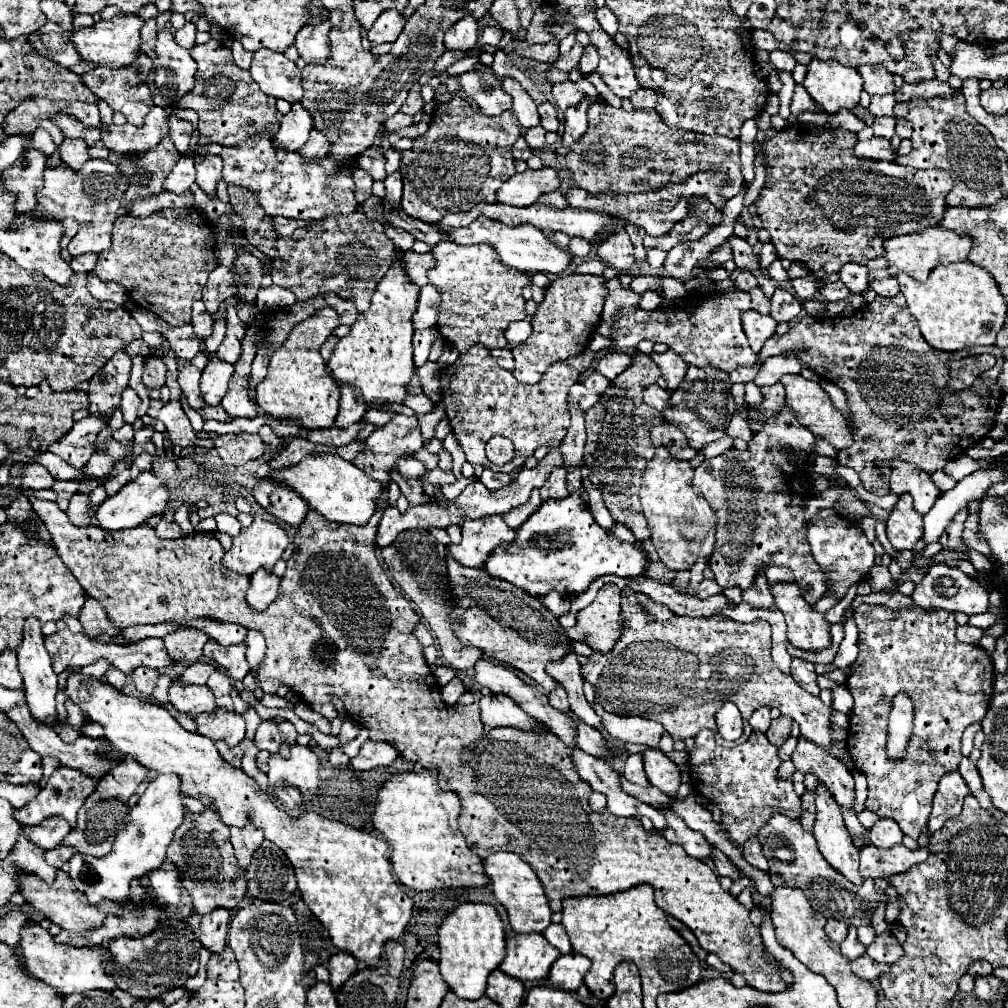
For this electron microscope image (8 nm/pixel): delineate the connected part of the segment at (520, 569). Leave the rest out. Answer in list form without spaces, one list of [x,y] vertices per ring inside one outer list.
[[[573,493],[565,499],[543,501],[543,505],[517,529],[515,539],[507,547],[497,547],[487,557],[483,571],[525,589],[529,595],[545,595],[551,589],[565,595],[567,593],[577,595],[577,593],[587,591],[591,581],[595,581],[601,575],[613,573],[619,577],[637,577],[645,571],[645,565],[647,565],[647,557],[643,553],[641,543],[633,537],[633,533],[625,525],[619,525],[619,523],[617,523],[617,529],[613,529],[611,533],[601,529],[593,521],[593,515],[585,509],[583,499],[577,493]]]

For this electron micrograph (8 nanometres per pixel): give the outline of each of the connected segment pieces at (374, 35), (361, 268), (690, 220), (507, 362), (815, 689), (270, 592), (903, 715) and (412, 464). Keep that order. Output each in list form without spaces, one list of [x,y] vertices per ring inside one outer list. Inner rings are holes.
[[[387,9],[385,13],[381,13],[381,17],[373,23],[373,27],[369,29],[369,41],[371,45],[381,45],[385,41],[395,41],[397,35],[403,31],[405,19],[397,9]]]
[[[355,211],[351,215],[333,215],[323,219],[315,227],[297,229],[289,237],[277,241],[277,257],[271,265],[273,283],[291,289],[299,301],[315,297],[317,293],[335,291],[341,299],[351,299],[359,313],[371,305],[371,293],[377,281],[383,277],[389,263],[393,263],[395,245],[383,233],[383,225],[367,219],[365,213]],[[323,229],[327,241],[323,243]]]
[[[689,215],[685,217],[681,223],[673,225],[673,229],[665,235],[665,237],[649,237],[645,235],[643,239],[643,247],[649,249],[649,247],[657,247],[661,251],[671,251],[675,245],[679,245],[681,241],[693,241],[693,239],[699,239],[703,237],[705,233],[709,233],[713,227],[707,227],[705,221],[697,221],[697,217]]]
[[[505,347],[505,349],[491,349],[491,357],[497,361],[497,365],[505,367],[505,369],[513,369],[515,367],[515,361],[513,361],[513,355],[511,351]]]
[[[793,659],[793,663],[791,663],[791,677],[793,677],[803,689],[807,689],[809,693],[813,693],[813,695],[819,695],[819,693],[821,693],[819,685],[817,685],[817,675],[815,675],[813,663],[803,661],[803,659]]]
[[[257,569],[257,573],[253,573],[251,577],[251,587],[247,591],[247,603],[253,609],[263,611],[277,597],[279,583],[281,583],[281,577],[277,577],[273,571]]]
[[[899,693],[889,709],[887,754],[891,761],[905,757],[909,735],[913,735],[913,701],[905,693]]]
[[[403,455],[397,459],[397,471],[403,479],[415,479],[425,473],[425,467],[417,459],[413,459],[413,455]]]

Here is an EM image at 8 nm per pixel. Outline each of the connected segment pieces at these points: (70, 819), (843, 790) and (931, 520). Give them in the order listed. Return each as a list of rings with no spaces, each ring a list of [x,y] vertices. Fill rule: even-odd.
[[[61,765],[59,771],[49,777],[49,781],[41,789],[41,793],[31,803],[27,803],[25,807],[15,811],[15,819],[21,821],[21,825],[37,825],[37,823],[41,823],[47,817],[63,817],[71,827],[75,827],[77,825],[75,823],[77,821],[77,813],[79,813],[85,797],[91,795],[95,791],[95,787],[97,787],[95,779],[91,779],[89,775],[85,775],[85,773],[77,771],[77,769]]]
[[[799,737],[799,745],[795,753],[791,755],[791,761],[797,771],[817,775],[819,781],[823,781],[829,787],[835,801],[841,807],[855,813],[853,809],[855,807],[855,787],[853,787],[855,781],[853,781],[853,775],[843,767],[839,759],[825,753],[825,749],[813,745],[809,739]]]
[[[987,467],[977,469],[971,475],[957,481],[957,485],[949,491],[943,491],[941,497],[935,501],[931,511],[923,517],[923,541],[925,545],[939,541],[943,531],[951,525],[953,517],[963,509],[969,507],[973,499],[981,501],[987,489],[995,483],[1007,481],[1007,473],[1003,467]]]

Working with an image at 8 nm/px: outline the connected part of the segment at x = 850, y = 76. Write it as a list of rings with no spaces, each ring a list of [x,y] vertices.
[[[813,59],[807,67],[803,87],[823,111],[837,113],[839,109],[851,111],[859,105],[863,81],[853,67],[845,67],[837,61]]]

